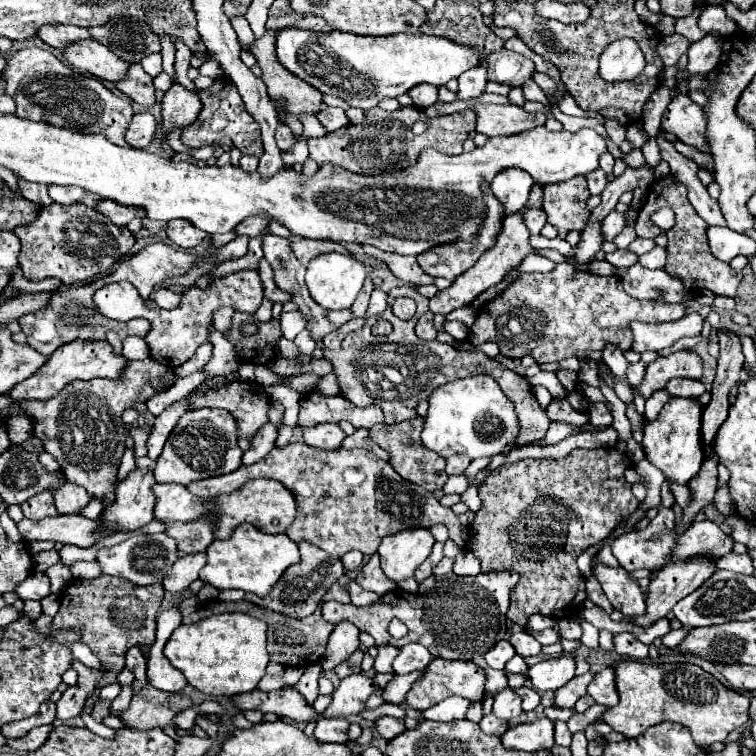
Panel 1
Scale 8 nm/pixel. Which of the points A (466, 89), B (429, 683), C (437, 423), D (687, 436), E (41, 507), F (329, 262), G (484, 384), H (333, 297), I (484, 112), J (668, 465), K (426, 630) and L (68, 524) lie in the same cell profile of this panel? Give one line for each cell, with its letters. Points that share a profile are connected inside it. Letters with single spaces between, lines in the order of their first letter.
A
B
C G
D J
E
F H
I
K
L

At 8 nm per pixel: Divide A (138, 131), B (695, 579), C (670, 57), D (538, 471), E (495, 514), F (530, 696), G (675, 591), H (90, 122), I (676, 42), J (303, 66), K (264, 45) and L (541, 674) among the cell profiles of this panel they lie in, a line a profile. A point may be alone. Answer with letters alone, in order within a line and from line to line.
A
B G
C I
D E
F
H
J
K
L

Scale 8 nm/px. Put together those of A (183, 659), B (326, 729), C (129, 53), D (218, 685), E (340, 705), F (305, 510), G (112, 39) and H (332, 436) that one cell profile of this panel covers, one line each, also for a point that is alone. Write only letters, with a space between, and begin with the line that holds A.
A D
B
C G
E
F
H

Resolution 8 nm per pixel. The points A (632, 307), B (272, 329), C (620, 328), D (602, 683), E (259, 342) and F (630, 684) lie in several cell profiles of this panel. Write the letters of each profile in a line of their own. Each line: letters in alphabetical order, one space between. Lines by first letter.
A C
B E
D
F

